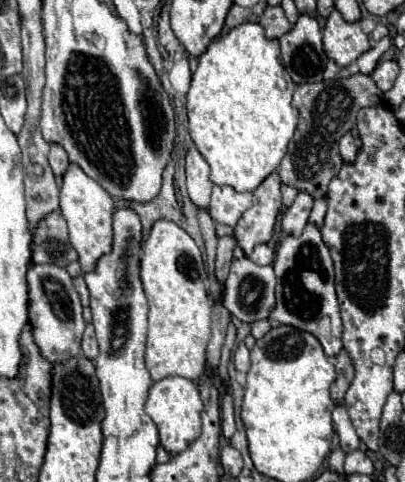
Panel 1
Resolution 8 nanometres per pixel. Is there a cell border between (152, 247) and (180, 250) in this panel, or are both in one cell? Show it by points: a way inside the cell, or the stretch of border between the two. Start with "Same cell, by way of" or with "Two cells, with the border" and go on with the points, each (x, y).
Same cell, by way of (152, 248)

